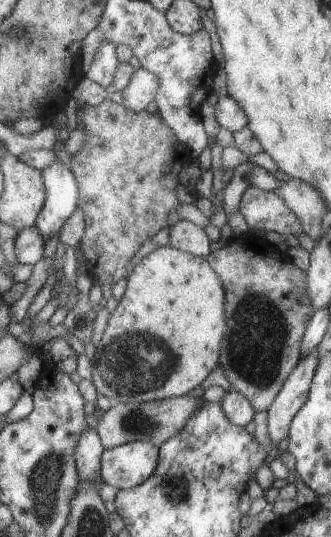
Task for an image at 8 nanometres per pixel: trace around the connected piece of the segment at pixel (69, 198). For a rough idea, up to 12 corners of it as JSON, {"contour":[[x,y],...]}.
{"contour":[[58,161],[41,170],[46,200],[35,225],[48,241],[79,206],[74,173]]}

